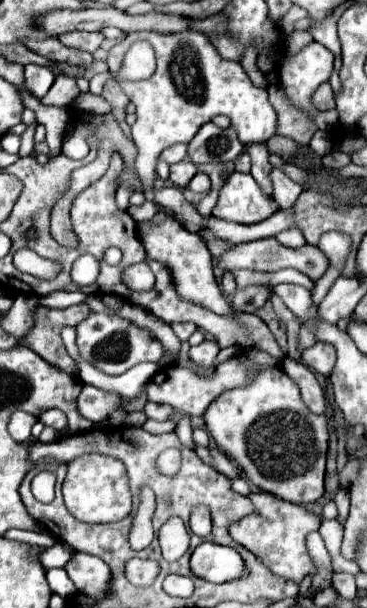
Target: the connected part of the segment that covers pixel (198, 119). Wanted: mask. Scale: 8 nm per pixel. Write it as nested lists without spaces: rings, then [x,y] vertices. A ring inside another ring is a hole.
[[[141,31],[121,39],[107,57],[111,71],[119,71],[123,57],[135,39],[147,39],[157,55],[157,69],[145,81],[119,81],[131,103],[135,105],[137,121],[131,127],[131,139],[137,147],[135,169],[141,179],[143,191],[151,191],[157,179],[157,159],[161,151],[175,143],[189,143],[199,127],[215,115],[231,119],[231,127],[239,133],[243,143],[265,143],[275,135],[277,113],[267,99],[265,87],[255,87],[241,63],[223,59],[211,41],[197,31],[155,33]]]

